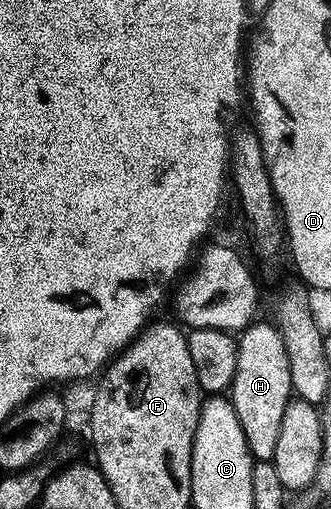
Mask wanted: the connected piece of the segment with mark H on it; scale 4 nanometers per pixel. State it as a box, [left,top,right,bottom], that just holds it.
[232,324,295,462]

